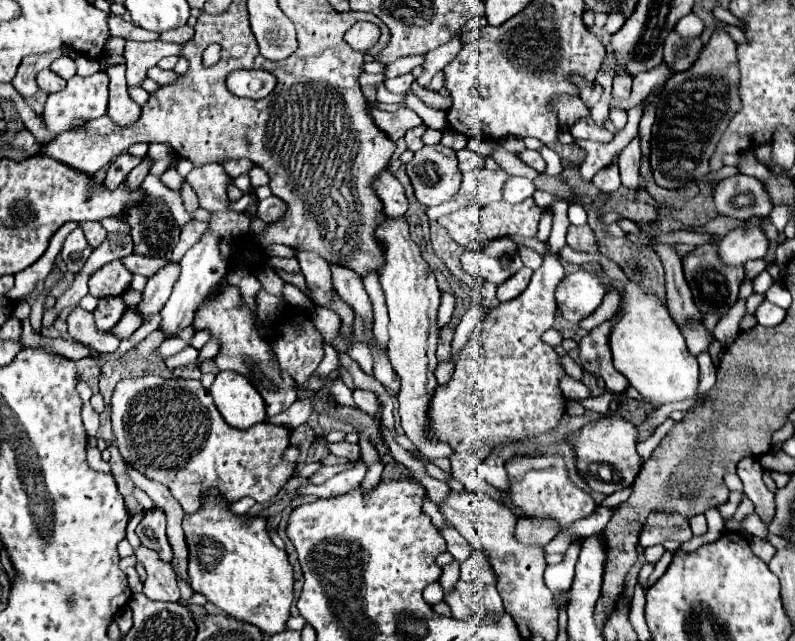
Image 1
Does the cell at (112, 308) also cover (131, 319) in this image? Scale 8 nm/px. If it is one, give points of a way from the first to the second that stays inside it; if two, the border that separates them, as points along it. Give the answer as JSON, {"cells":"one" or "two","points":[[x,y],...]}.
{"cells":"two","points":[[109,331],[113,327],[115,327],[117,323],[119,323],[120,318],[123,316],[123,313],[127,310],[127,307]]}

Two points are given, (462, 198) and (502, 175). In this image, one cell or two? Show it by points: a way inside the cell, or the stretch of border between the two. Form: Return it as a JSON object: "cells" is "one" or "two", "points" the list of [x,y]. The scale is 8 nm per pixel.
{"cells":"one","points":[[475,199]]}

